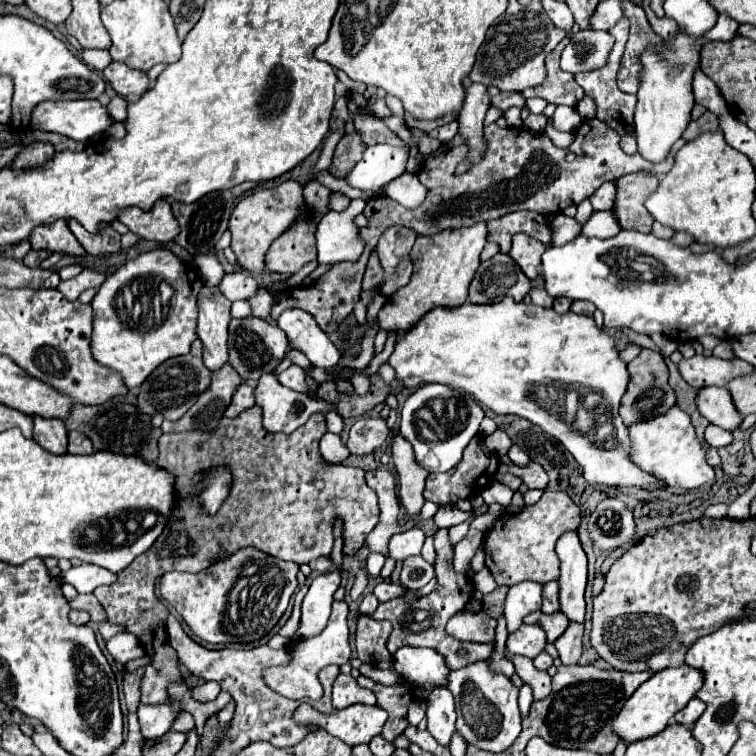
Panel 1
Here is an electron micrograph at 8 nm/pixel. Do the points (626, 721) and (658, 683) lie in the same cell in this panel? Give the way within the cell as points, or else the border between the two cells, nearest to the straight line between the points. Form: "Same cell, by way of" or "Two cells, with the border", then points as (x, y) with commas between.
Same cell, by way of (644, 702)

